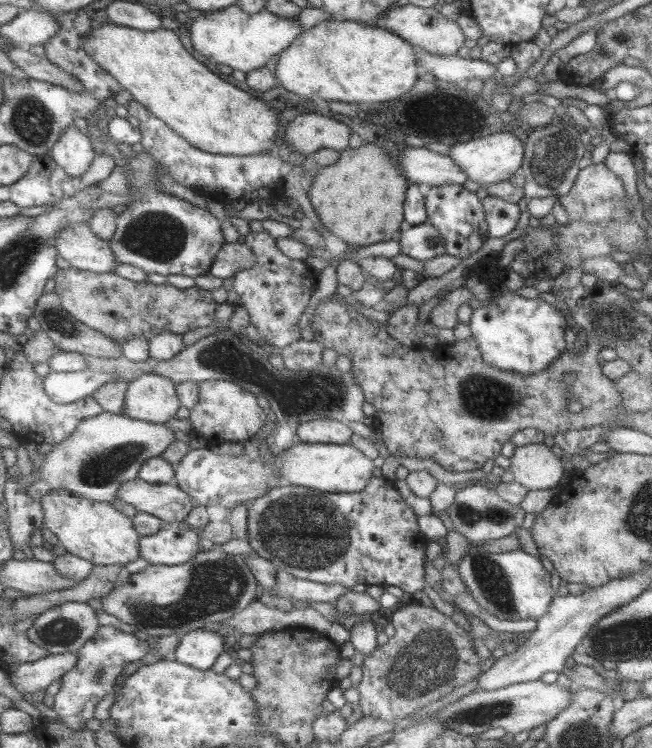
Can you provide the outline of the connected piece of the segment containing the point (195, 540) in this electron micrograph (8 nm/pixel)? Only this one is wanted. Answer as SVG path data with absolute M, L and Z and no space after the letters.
M186 520L168 523L152 536L143 536L141 557L151 564L177 566L200 553L198 530Z

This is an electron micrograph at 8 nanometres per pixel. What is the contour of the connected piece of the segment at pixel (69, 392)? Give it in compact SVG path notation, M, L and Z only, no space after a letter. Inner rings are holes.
M87 368L87 370L77 372L55 372L50 371L44 378L45 391L47 395L60 404L75 403L77 400L82 400L89 396L94 396L95 392L101 386L107 384L109 381L117 381L120 378L118 374L107 374L106 372L97 371L95 369Z

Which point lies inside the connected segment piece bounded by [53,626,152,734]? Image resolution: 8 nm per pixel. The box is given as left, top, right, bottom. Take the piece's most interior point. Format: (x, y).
(102, 659)

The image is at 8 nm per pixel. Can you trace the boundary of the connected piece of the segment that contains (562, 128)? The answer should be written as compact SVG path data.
M564 113L563 117L556 114L545 126L530 129L523 143L523 160L518 172L523 175L523 194L526 198L544 196L563 196L571 188L578 176L577 162L583 158L586 146L581 144L580 131L574 121Z

